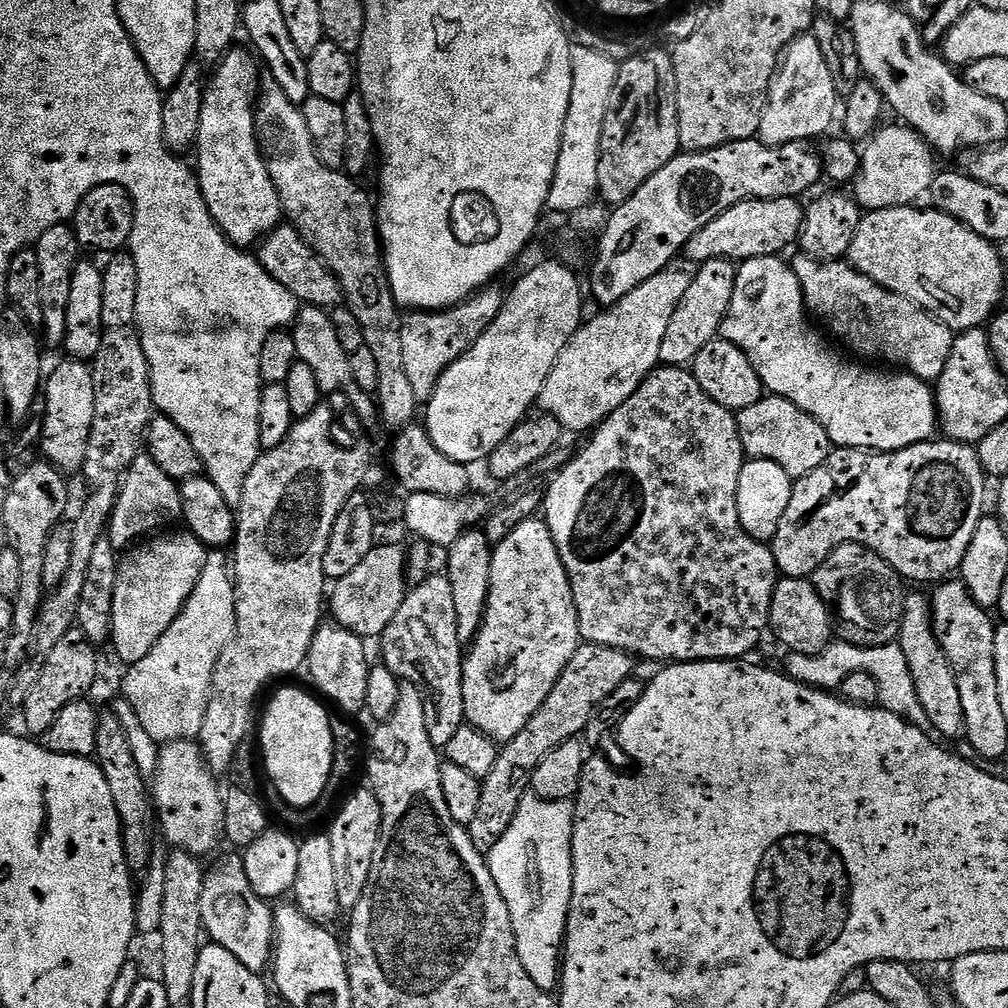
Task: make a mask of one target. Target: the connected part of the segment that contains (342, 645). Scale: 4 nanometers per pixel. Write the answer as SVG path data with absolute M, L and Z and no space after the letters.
M324 622L314 634L308 651L306 672L312 675L313 682L320 687L319 695L329 696L341 708L337 709L344 714L361 711L366 702L366 678L370 659L368 660L368 652L364 649L364 644L365 641L350 630L340 627L335 622Z

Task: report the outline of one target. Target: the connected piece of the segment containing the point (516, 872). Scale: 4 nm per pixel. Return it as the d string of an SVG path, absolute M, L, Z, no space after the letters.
M535 794L524 796L518 814L514 814L514 822L510 822L510 830L502 834L498 846L486 856L490 874L506 902L506 910L510 910L518 958L522 958L522 966L526 966L526 974L530 974L532 981L550 993L557 991L562 975L564 931L568 928L572 901L572 823L575 817L572 800L543 800Z

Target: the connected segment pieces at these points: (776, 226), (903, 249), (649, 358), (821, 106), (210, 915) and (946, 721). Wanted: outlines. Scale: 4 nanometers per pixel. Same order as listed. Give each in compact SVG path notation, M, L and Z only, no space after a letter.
M795 196L773 200L743 200L726 210L714 222L698 230L683 249L683 255L699 266L708 260L743 262L750 258L780 256L783 248L795 245L804 230L805 205Z
M932 206L920 207L883 208L861 215L858 234L854 234L854 242L846 257L847 263L866 274L866 278L878 282L878 286L914 302L941 320L953 333L968 332L971 328L987 325L997 315L1000 299L1004 296L1006 261L1000 257L1000 248L950 214Z
M665 270L654 274L642 286L638 286L617 304L611 305L601 316L596 316L592 321L581 323L580 329L566 342L562 354L558 354L558 362L554 362L554 370L546 378L540 391L538 408L543 415L553 416L565 433L585 432L591 433L600 427L606 419L634 390L638 390L640 381L646 376L651 376L660 364L660 351L662 338L666 338L666 330L670 326L670 318L674 310L686 298L686 290L690 286L692 276L684 272Z
M801 34L794 43L784 49L776 77L772 79L772 89L768 92L768 105L764 107L758 139L766 146L780 148L783 144L812 142L815 136L823 137L832 119L838 116L838 97L834 82L830 79L830 69L822 59L822 50L816 37Z
M243 855L215 857L216 865L204 873L202 886L202 922L207 939L222 946L246 966L246 970L260 974L271 965L276 943L274 908L267 900L254 894L250 878L246 878Z
M912 591L905 595L898 643L910 666L910 678L914 678L914 690L918 690L918 700L922 702L926 716L932 723L932 732L941 732L948 740L956 740L959 736L961 739L966 732L962 694L958 690L958 678L954 674L950 658L946 658L946 650L942 650L932 628L932 601L927 595Z

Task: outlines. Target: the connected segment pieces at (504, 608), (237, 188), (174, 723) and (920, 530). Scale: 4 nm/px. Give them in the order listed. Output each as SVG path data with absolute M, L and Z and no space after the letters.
M533 518L522 522L522 526L518 526L518 530L514 530L514 534L510 534L510 538L506 538L501 544L495 545L492 550L490 598L486 606L486 614L484 615L480 632L467 649L464 658L462 702L464 703L465 721L474 725L478 730L482 730L482 734L486 734L491 740L496 741L497 745L503 746L508 744L510 738L515 738L526 727L526 722L530 722L530 718L534 718L538 706L542 706L542 702L546 702L546 694L550 694L550 690L554 690L554 682L558 682L562 670L566 670L570 658L574 658L574 654L580 649L581 643L578 610L574 606L574 594L570 586L570 578L562 566L562 558L558 554L558 546L554 546L554 538L550 534L548 525L540 518Z
M229 52L211 73L212 81L209 79L204 89L202 122L194 149L200 189L214 222L231 244L245 250L251 249L251 244L259 245L282 220L278 190L260 154L256 135L254 101L262 83L262 72L257 57L248 52Z
M213 551L204 561L204 569L200 575L198 586L190 594L186 606L178 614L178 618L162 634L162 638L142 658L142 662L131 665L124 676L124 696L128 700L120 700L114 705L117 718L126 730L126 738L130 738L130 750L134 750L134 759L138 762L138 770L151 777L158 766L160 748L175 740L196 740L202 730L202 722L206 718L208 697L212 691L212 675L216 669L218 658L223 654L225 646L236 632L236 590L234 576L230 564L224 561L225 553Z
M933 438L925 440L923 444L915 444L909 448L903 448L897 452L874 452L859 448L836 448L828 455L826 462L818 466L818 470L811 472L809 476L801 476L793 483L790 494L790 506L786 506L786 514L782 514L782 522L778 522L778 534L770 541L770 547L776 559L777 569L785 577L799 576L811 577L813 572L822 566L822 562L838 546L843 544L861 544L870 550L874 550L891 568L905 581L917 580L920 584L932 584L943 582L959 569L960 564L966 558L966 550L970 550L970 542L974 538L974 530L978 530L978 522L986 515L984 509L984 483L986 477L975 447L971 444L957 444L947 438Z

